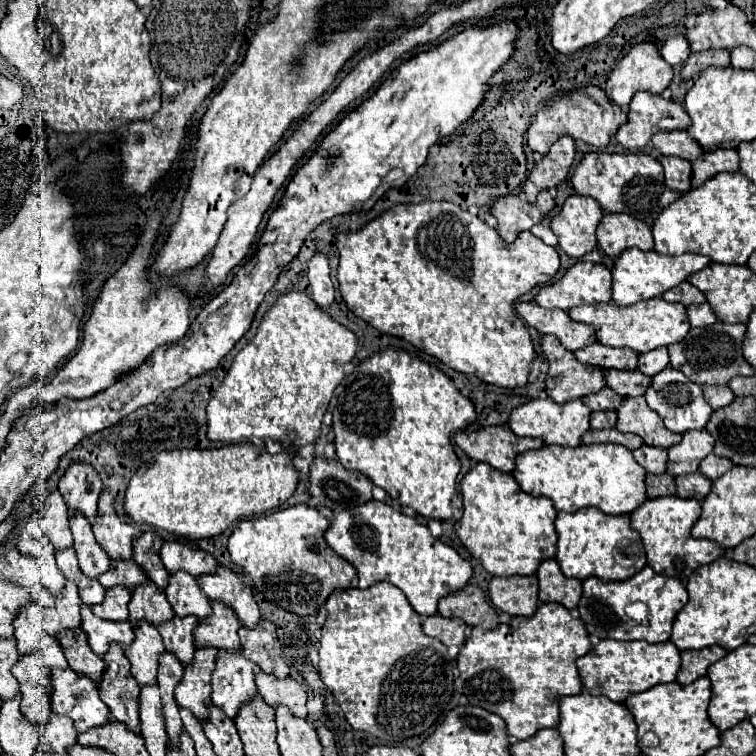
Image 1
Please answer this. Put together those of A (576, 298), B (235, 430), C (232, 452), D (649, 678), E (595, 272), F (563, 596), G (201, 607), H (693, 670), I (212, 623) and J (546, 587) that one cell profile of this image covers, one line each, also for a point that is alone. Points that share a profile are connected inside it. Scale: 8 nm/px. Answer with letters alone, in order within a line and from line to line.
A E
B
C
D
F J
G
H
I

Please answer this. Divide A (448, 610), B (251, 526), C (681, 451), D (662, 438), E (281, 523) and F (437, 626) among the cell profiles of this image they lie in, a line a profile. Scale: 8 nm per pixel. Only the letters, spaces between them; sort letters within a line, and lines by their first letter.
A
B E
C
D
F

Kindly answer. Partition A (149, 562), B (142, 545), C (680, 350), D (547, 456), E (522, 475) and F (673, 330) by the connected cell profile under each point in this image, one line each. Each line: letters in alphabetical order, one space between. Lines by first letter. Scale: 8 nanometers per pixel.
A B
C
D E
F

